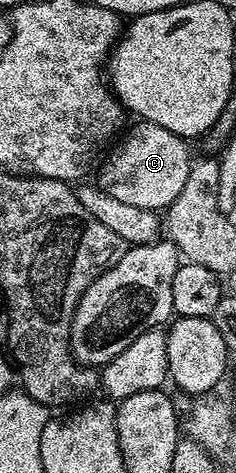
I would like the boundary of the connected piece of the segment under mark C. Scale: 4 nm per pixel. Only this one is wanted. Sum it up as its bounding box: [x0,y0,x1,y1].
[95,121,193,211]

